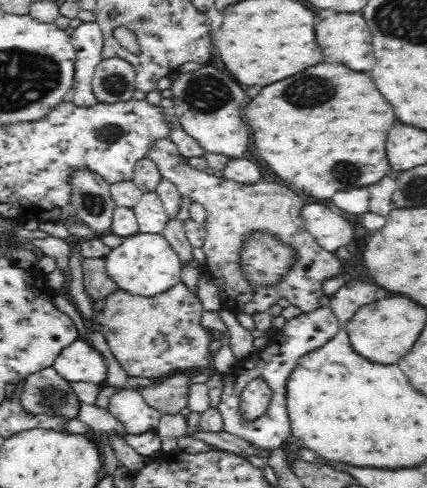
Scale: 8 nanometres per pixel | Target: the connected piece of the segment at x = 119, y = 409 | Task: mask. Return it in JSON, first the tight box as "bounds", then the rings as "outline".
{"bounds":[106,386,163,437],"outline":[[[130,386],[110,393],[106,412],[116,420],[126,437],[156,431],[163,422],[160,411],[146,403],[142,393]]]}

